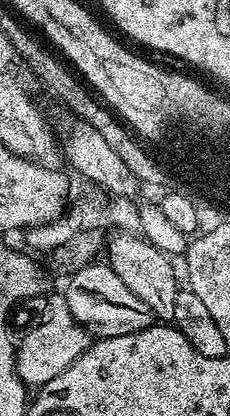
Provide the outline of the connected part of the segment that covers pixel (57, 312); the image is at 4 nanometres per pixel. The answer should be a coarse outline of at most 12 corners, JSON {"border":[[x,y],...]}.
{"border":[[64,293],[16,343],[29,388],[55,380],[83,356],[90,331]]}

